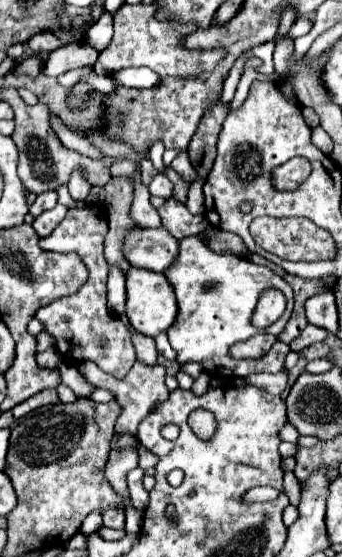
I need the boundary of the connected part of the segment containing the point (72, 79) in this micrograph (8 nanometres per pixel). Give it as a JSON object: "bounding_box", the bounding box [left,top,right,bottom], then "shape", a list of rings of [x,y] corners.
{"bounding_box":[57,67,93,88],"shape":[[[83,67],[80,69],[68,71],[62,75],[59,75],[57,80],[59,84],[67,84],[67,88],[71,88],[77,84],[82,77],[88,75],[92,69],[93,67]]]}

